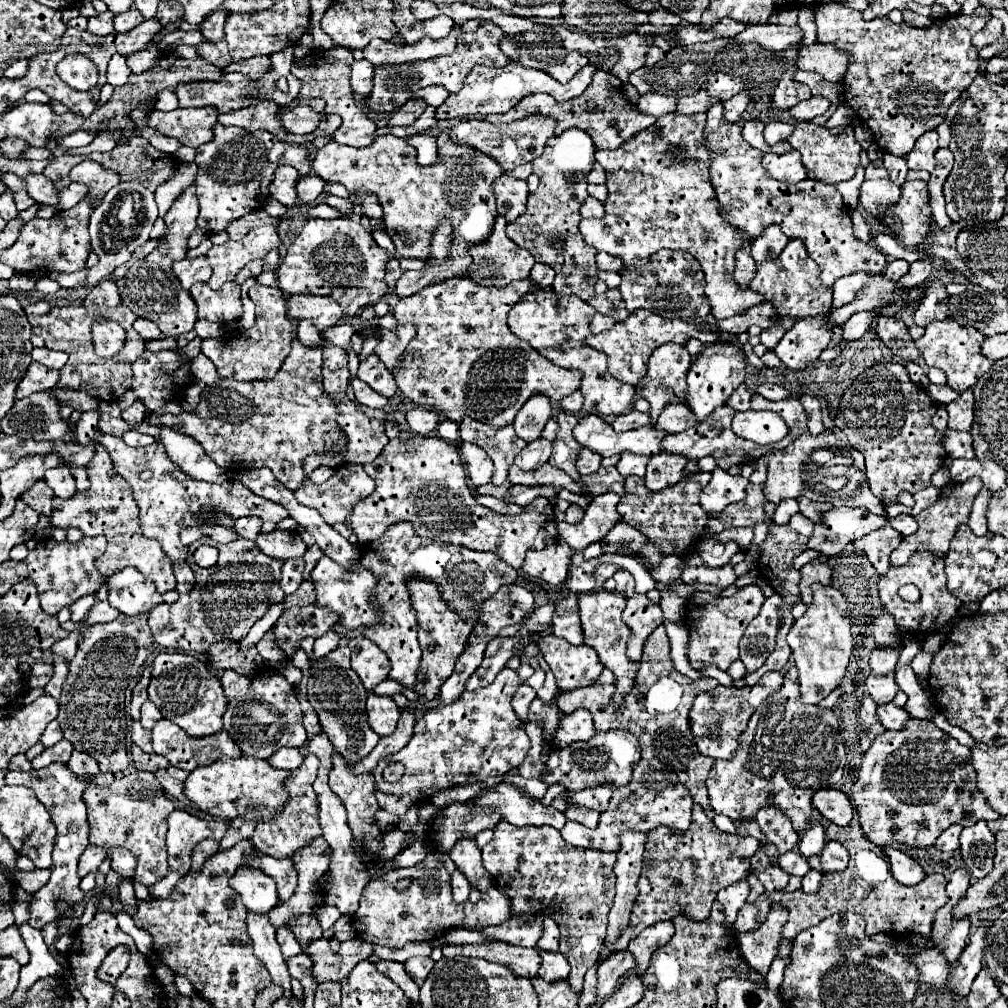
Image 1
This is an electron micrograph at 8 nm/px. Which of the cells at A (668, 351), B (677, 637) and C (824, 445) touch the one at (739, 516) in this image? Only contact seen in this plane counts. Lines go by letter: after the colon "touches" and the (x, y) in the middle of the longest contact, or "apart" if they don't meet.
A: apart
B: apart
C: touches (763, 492)

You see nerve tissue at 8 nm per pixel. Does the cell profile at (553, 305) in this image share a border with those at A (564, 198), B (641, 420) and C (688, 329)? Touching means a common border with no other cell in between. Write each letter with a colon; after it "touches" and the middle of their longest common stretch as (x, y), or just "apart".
A: touches (567, 295)
B: touches (625, 412)
C: touches (606, 362)

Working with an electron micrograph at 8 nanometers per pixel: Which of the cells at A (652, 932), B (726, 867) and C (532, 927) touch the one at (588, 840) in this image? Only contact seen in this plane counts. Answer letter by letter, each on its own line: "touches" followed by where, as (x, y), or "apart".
A: apart
B: touches (672, 827)
C: touches (583, 846)

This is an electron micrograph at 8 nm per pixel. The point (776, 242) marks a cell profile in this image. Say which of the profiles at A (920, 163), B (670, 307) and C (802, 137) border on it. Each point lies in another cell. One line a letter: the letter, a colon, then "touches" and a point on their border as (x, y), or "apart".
A: apart
B: apart
C: apart

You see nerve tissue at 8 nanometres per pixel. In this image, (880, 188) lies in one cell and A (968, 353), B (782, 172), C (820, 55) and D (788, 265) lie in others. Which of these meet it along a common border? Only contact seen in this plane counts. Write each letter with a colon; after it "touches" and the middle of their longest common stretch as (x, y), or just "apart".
A: apart
B: apart
C: apart
D: apart

